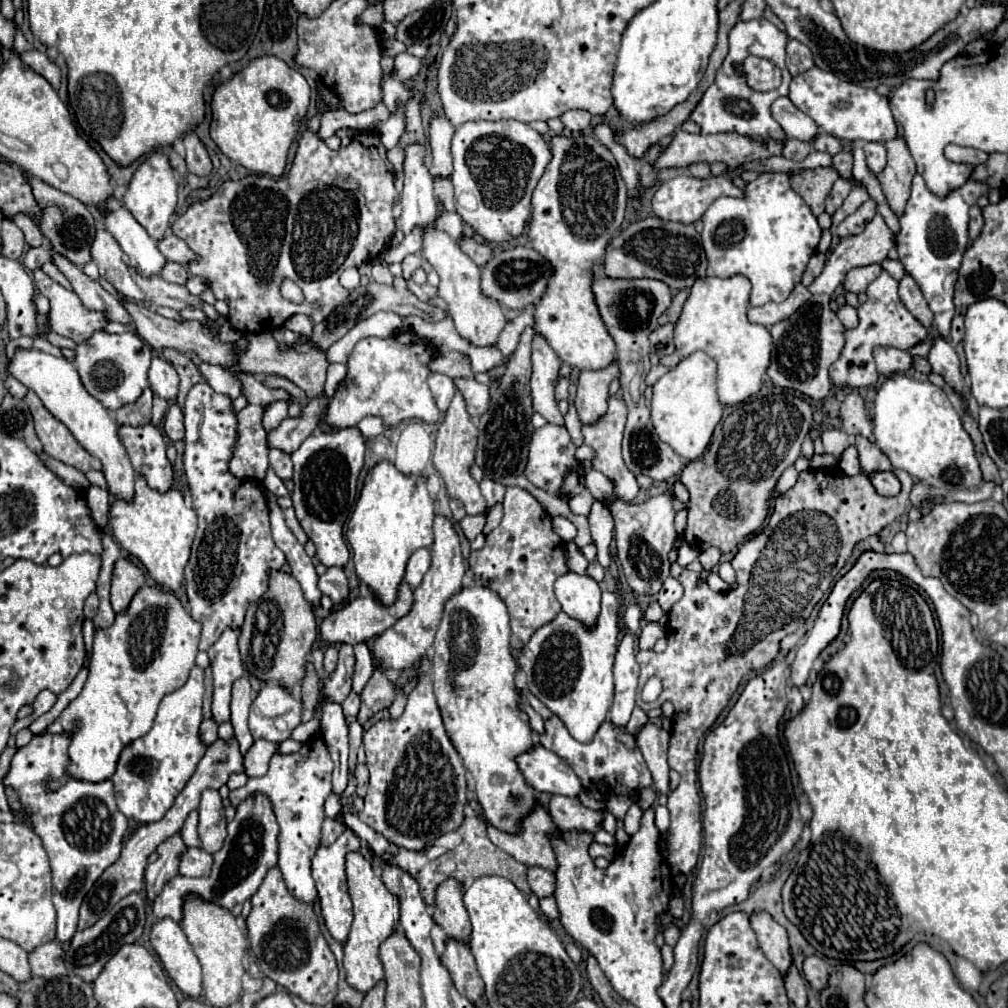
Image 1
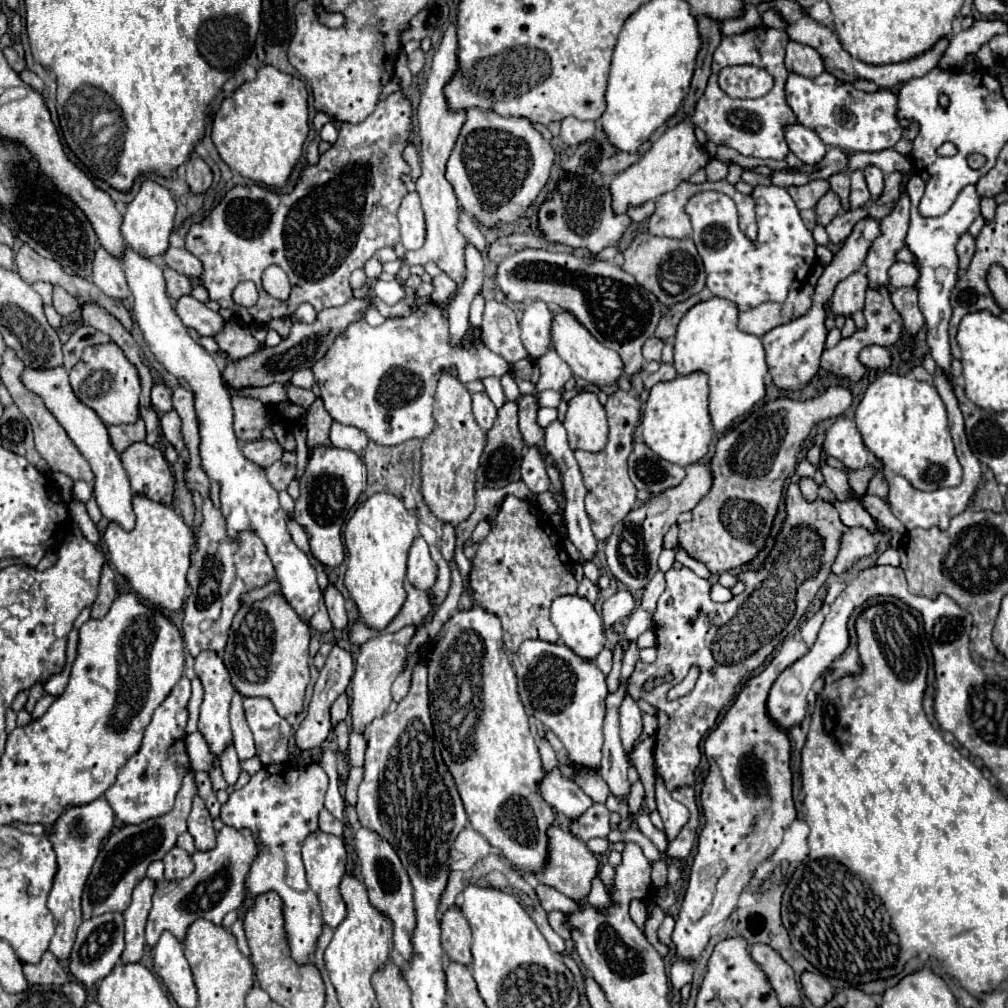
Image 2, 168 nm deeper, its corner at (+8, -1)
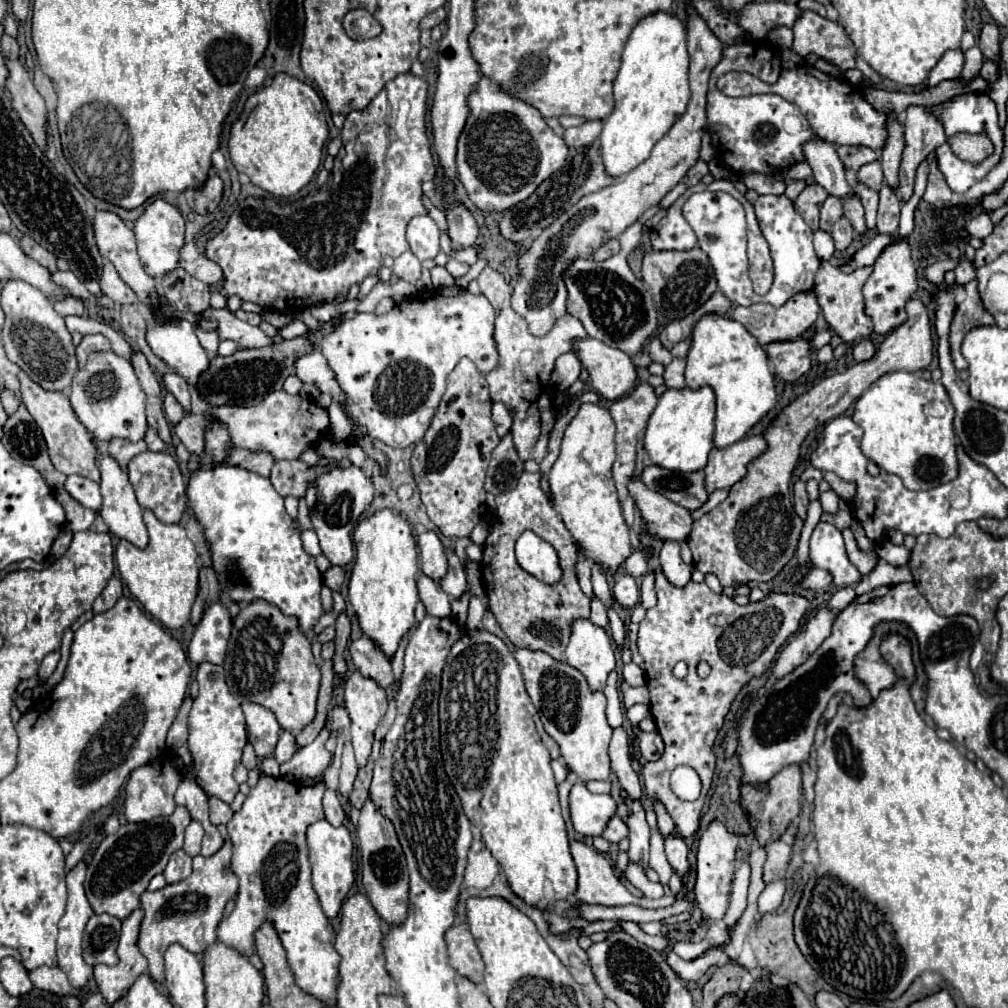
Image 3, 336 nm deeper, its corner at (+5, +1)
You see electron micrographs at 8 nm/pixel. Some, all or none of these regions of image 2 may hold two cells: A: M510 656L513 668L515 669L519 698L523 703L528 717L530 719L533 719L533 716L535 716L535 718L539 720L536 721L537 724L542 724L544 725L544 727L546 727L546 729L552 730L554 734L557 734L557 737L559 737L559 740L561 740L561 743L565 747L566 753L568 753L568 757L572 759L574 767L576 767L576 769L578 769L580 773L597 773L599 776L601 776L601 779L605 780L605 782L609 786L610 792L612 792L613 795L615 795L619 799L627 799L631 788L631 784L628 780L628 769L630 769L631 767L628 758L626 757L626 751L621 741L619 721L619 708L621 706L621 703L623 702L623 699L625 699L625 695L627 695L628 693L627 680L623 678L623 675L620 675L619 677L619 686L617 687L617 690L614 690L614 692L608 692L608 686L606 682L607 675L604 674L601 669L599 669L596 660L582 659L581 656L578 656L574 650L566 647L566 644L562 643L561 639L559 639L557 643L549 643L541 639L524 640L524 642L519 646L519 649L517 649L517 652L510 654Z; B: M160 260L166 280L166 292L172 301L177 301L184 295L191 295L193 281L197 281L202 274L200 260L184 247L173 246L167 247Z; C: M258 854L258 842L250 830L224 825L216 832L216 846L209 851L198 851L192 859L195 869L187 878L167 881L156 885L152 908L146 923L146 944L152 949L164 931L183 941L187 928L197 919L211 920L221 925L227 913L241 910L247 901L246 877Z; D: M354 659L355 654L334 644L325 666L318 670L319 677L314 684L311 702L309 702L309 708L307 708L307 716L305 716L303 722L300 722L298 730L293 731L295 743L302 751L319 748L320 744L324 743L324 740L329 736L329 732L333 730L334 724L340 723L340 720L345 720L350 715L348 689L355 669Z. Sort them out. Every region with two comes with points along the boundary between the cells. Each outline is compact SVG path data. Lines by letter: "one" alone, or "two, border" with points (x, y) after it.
A: two, border (608, 692), (604, 699), (604, 715), (601, 726), (601, 758), (596, 772)
B: two, border (163, 266), (167, 265), (176, 271), (184, 273), (193, 280)
C: one
D: two, border (347, 691), (343, 691), (330, 705), (329, 718), (333, 724)

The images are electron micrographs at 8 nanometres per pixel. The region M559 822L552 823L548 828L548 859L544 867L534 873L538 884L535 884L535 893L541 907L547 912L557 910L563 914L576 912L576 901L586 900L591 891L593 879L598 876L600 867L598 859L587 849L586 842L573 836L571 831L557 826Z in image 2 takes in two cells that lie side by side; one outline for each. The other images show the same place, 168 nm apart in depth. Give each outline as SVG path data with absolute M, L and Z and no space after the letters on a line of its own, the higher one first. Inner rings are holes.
M554 822L548 828L548 859L545 860L544 867L534 875L538 883L556 888L574 901L586 900L591 891L591 881L600 872L598 859L587 849L586 842L573 836L565 827L561 830L558 824L559 822Z
M535 884L535 893L539 899L541 907L547 912L557 910L563 914L576 912L578 904L576 901L565 896L562 892L558 892L556 888L549 887L547 884Z

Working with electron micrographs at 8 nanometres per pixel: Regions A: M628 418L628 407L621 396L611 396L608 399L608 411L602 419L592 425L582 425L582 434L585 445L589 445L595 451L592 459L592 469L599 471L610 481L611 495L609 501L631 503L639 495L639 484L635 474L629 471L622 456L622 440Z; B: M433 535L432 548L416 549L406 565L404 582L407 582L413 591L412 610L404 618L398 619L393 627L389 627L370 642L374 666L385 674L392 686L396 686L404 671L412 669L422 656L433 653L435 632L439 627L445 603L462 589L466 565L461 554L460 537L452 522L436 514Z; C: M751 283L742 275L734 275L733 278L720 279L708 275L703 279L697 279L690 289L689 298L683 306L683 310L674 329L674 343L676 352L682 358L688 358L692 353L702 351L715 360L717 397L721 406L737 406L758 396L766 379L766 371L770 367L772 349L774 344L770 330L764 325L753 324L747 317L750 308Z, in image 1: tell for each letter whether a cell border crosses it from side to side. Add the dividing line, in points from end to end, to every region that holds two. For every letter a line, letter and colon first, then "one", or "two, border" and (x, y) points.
A: one
B: two, border (430, 548), (430, 566), (414, 591)
C: one

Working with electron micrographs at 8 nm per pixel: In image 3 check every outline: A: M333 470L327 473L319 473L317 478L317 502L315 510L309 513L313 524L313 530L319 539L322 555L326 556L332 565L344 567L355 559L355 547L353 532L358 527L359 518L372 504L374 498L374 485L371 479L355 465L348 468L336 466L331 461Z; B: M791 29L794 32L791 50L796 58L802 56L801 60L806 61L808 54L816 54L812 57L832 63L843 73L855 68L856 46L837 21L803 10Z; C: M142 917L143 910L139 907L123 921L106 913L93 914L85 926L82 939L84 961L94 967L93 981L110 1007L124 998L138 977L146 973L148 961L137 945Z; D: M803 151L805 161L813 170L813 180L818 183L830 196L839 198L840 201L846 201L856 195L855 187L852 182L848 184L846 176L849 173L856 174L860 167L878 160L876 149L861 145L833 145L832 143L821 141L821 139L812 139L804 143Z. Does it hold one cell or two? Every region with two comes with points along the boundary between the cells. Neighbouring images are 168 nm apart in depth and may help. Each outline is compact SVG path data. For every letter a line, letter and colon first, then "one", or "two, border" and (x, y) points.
A: one
B: one
C: two, border (121, 921), (120, 933), (115, 949), (117, 962), (113, 965), (97, 964), (94, 967)
D: two, border (836, 146), (837, 156), (848, 173)

